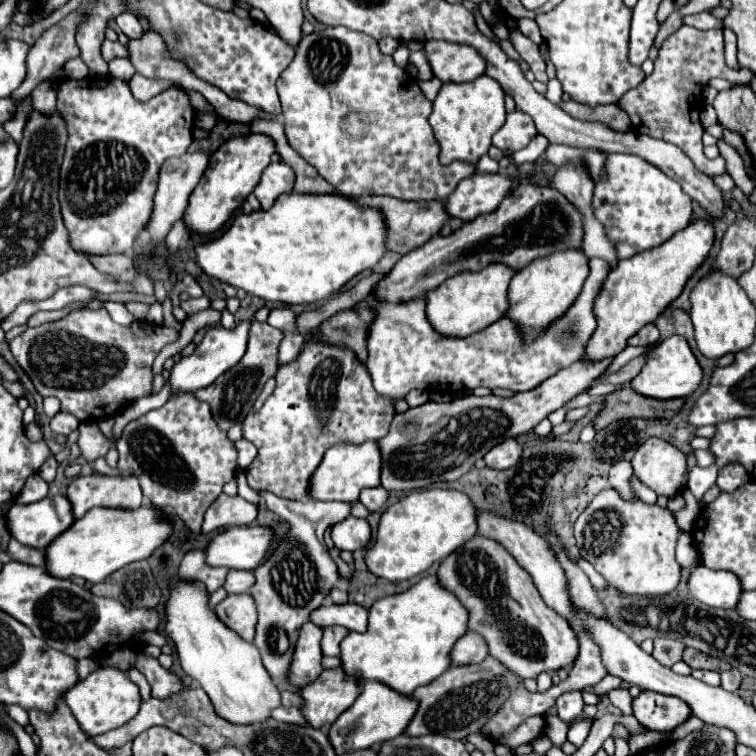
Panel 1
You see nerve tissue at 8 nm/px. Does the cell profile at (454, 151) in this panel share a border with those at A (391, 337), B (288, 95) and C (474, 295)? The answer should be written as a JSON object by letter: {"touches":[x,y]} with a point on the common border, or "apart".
{"A":"apart","B":{"touches":[439,144]},"C":"apart"}

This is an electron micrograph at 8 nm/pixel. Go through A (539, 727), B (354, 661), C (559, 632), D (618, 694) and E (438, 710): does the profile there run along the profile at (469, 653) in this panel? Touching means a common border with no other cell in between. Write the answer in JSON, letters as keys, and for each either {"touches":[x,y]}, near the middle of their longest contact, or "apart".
{"A":"apart","B":{"touches":[453,646]},"C":{"touches":[481,637]},"D":"apart","E":{"touches":[469,664]}}

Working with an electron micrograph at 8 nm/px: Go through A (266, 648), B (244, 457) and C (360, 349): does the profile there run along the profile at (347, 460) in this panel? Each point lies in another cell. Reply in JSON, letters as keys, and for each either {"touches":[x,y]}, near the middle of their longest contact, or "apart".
{"A":{"touches":[330,500]},"B":"apart","C":"apart"}

